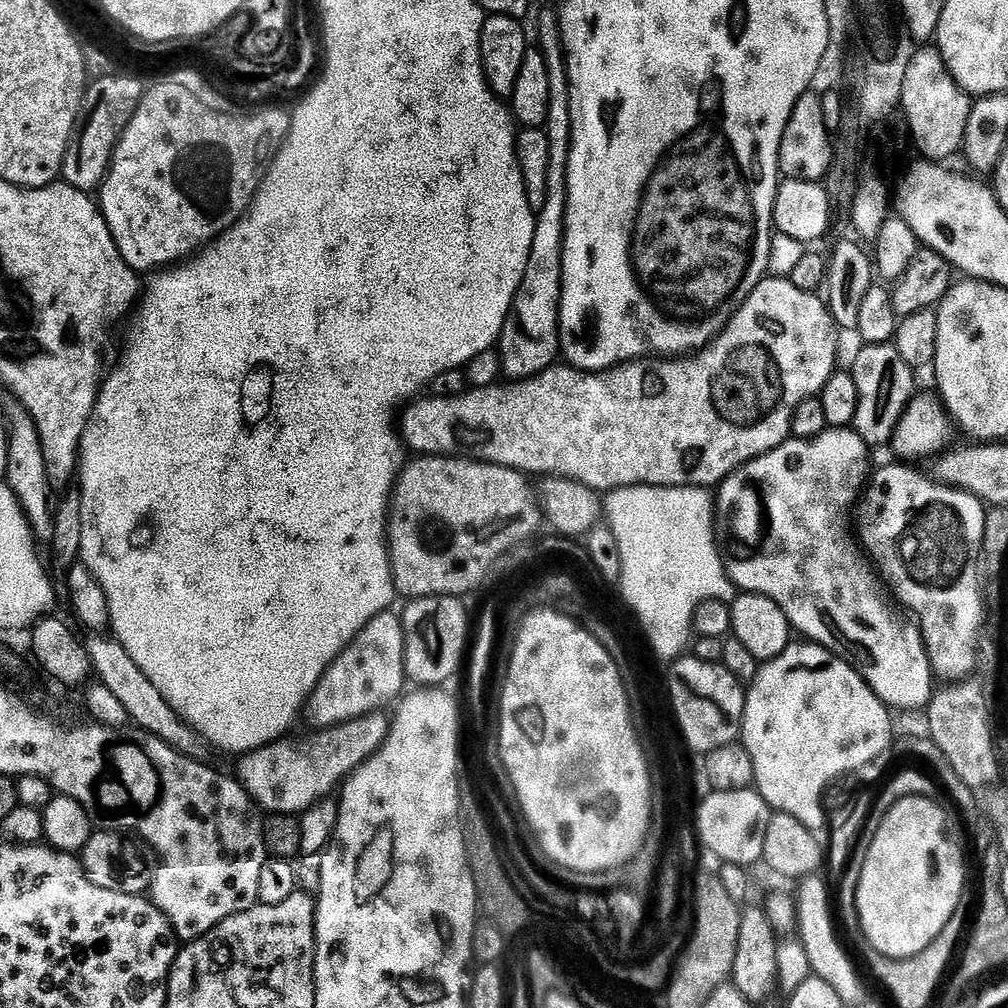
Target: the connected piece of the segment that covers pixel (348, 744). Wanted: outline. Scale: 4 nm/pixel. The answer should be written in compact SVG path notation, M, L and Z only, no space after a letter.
M371 712L336 727L319 729L300 740L281 738L266 747L245 753L239 760L237 779L249 796L267 813L301 815L321 801L336 784L341 783L384 744L389 717Z

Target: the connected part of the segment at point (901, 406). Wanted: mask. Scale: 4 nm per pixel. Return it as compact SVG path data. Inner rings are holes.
M895 343L864 344L850 366L850 373L858 390L857 409L851 427L863 438L865 444L887 445L909 401L917 393L913 368L902 362Z

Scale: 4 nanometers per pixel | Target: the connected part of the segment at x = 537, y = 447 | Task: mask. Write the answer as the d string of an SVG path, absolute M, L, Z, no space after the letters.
M765 278L748 295L746 302L742 302L739 310L729 318L728 325L708 345L691 354L684 354L679 358L629 360L626 364L606 368L603 372L586 372L571 366L563 366L564 368L553 366L525 380L497 382L491 388L472 388L461 392L459 396L429 395L428 400L417 399L403 409L402 440L411 451L413 448L416 454L453 455L457 458L471 458L485 464L497 464L503 468L515 468L516 471L531 474L533 477L536 475L540 476L539 478L572 479L578 483L584 483L586 487L592 488L599 494L607 494L615 488L629 488L629 486L639 484L649 484L655 488L711 489L713 486L723 484L743 464L757 460L759 456L764 456L789 439L794 410L806 397L819 396L827 380L831 378L833 372L837 371L836 332L838 333L838 328L833 321L832 313L829 312L827 303L817 293L798 290L798 286L794 286L788 278Z

